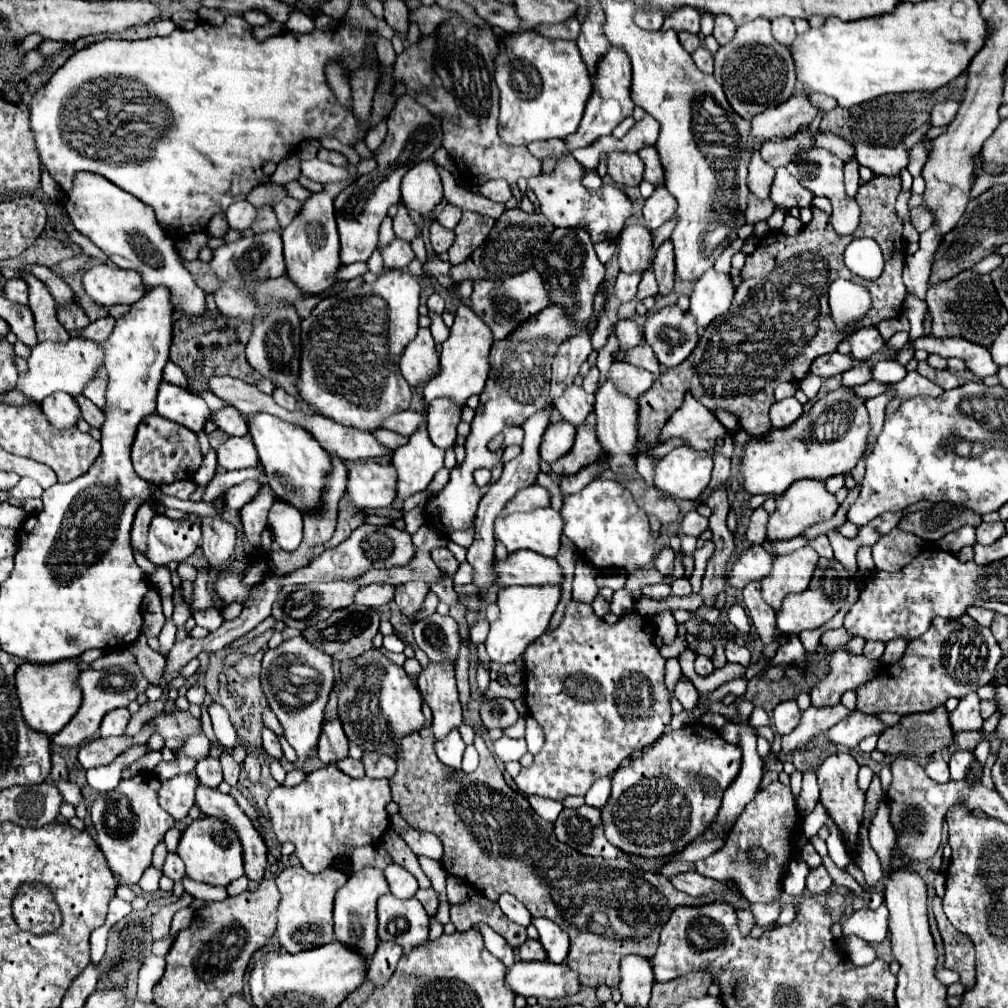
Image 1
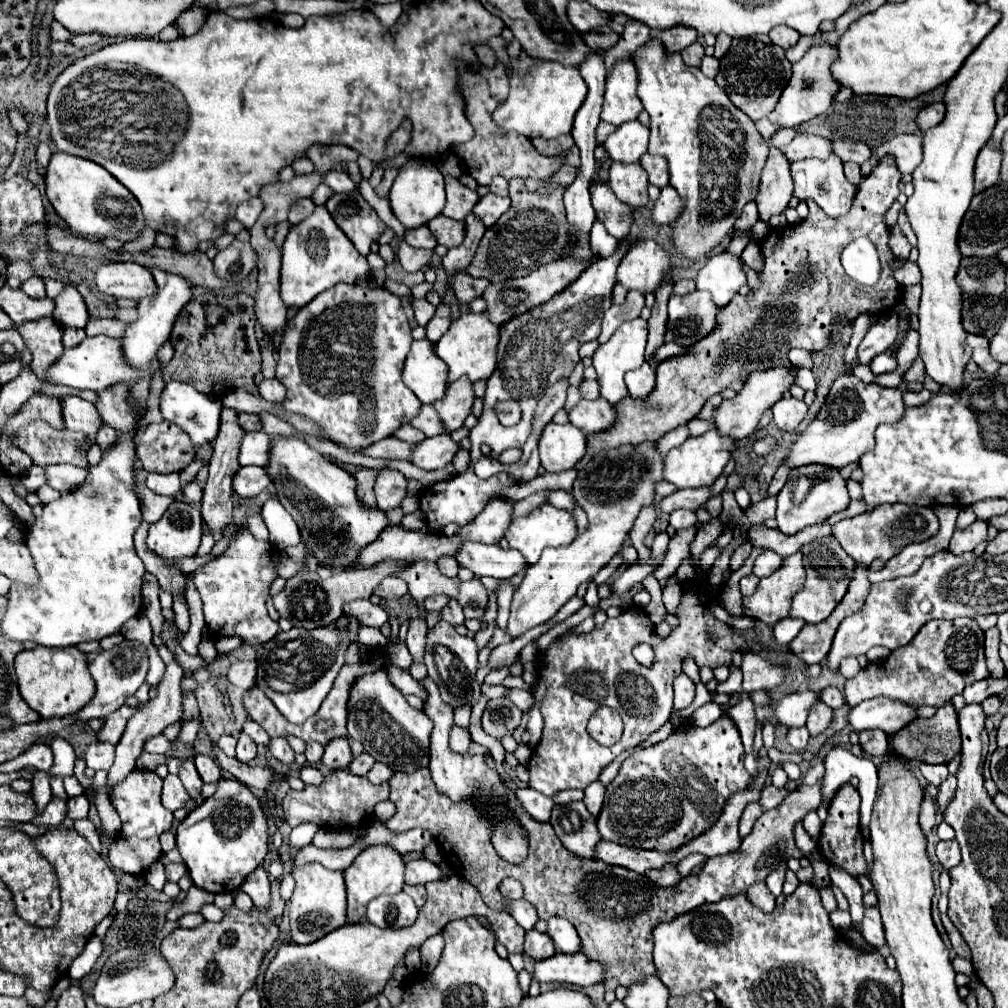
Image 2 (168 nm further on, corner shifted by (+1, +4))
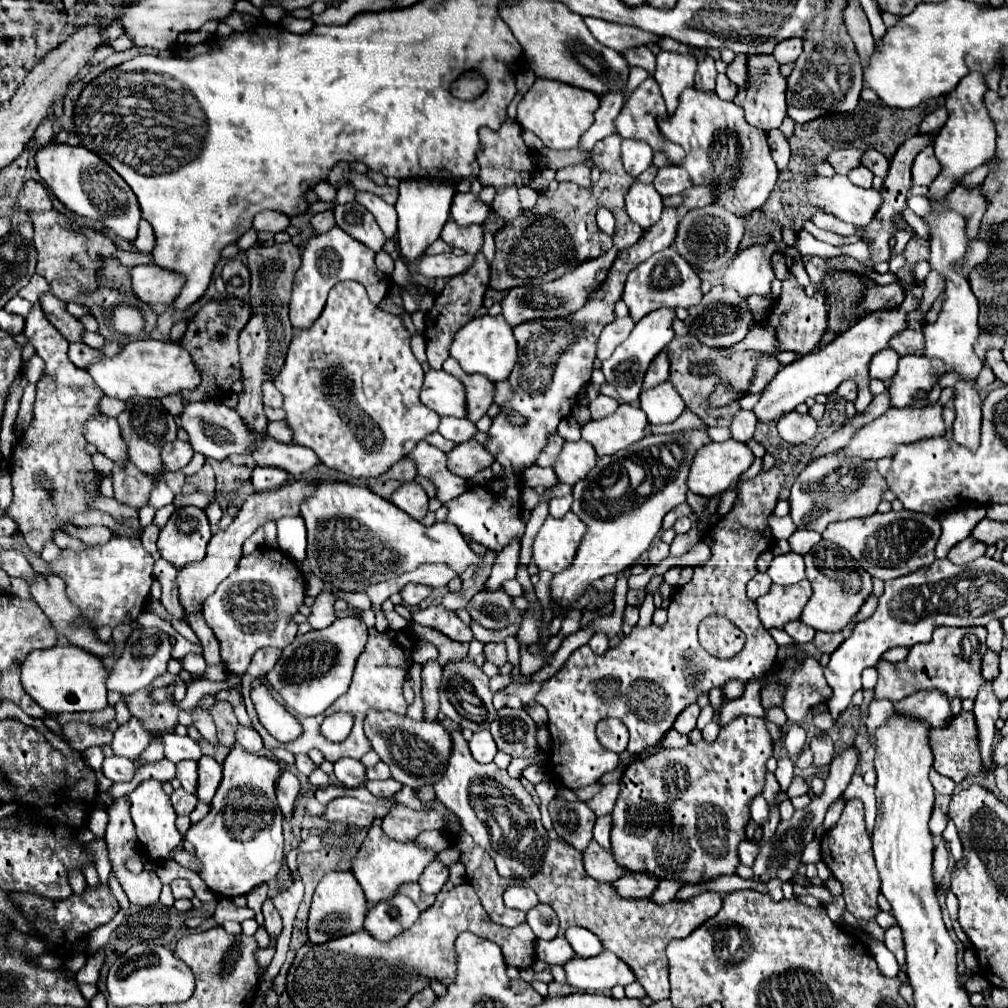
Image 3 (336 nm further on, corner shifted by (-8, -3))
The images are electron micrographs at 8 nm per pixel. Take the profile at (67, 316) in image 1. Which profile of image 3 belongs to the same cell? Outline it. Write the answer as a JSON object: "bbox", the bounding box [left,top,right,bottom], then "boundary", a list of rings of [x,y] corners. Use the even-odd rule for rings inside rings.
{"bbox":[68,343,100,369],"boundary":[[[70,343],[70,353],[68,355],[70,355],[70,361],[76,367],[86,369],[86,363],[90,363],[90,359],[96,359],[100,355],[100,351],[88,347],[86,343]]]}

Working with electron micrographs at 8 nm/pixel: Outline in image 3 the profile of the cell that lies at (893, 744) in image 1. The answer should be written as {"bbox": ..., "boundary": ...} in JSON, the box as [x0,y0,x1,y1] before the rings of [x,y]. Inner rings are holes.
{"bbox":[930,711,982,783],"boundary":[[[962,711],[942,729],[930,729],[930,749],[934,753],[934,769],[940,775],[946,775],[960,783],[966,775],[978,773],[982,769],[982,761],[978,755],[978,733],[972,711]]]}

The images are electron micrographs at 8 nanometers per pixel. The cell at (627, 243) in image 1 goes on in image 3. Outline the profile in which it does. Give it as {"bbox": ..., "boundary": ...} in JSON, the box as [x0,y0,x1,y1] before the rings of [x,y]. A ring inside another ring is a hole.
{"bbox":[622,253,702,321],"boundary":[[[656,253],[628,273],[622,299],[626,301],[634,321],[640,321],[644,315],[660,307],[684,307],[686,309],[698,303],[698,299],[702,299],[700,279],[694,273],[694,269],[686,263],[686,259],[682,259],[678,253],[676,253],[676,263],[668,261],[662,253]]]}

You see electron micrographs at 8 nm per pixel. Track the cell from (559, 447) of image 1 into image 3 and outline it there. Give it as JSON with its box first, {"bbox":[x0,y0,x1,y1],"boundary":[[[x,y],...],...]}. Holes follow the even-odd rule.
{"bbox":[552,439,596,485],"boundary":[[[580,439],[580,441],[564,443],[552,469],[560,483],[574,485],[574,483],[578,483],[578,479],[586,477],[586,471],[590,471],[590,467],[594,467],[594,463],[596,463],[594,447],[588,441]]]}

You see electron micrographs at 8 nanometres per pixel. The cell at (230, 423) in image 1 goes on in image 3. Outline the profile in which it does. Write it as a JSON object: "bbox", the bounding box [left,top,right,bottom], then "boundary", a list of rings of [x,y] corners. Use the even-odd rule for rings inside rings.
{"bbox":[268,421,292,443],"boundary":[[[268,421],[268,437],[282,441],[282,443],[290,443],[292,431],[286,427],[284,421]]]}

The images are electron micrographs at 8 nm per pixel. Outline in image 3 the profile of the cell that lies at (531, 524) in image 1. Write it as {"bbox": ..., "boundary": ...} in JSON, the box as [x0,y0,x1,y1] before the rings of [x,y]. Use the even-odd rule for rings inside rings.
{"bbox":[532,513,586,571],"boundary":[[[568,513],[560,519],[548,515],[540,533],[536,535],[532,561],[540,571],[564,571],[572,563],[584,533],[586,525],[578,519],[578,515]]]}

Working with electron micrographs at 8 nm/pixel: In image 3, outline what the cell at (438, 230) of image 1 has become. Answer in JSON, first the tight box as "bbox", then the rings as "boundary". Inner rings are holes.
{"bbox":[440,219,482,255],"boundary":[[[452,219],[444,225],[440,235],[448,245],[464,249],[466,253],[474,255],[482,249],[482,225],[470,225],[470,227],[458,227]]]}

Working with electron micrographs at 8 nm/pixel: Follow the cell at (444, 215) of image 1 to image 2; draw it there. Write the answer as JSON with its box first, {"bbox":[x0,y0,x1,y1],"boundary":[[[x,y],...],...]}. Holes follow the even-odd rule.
{"bbox":[443,175,479,220],"boundary":[[[447,175],[444,176],[444,180],[445,190],[447,190],[447,204],[443,208],[443,214],[453,220],[463,220],[477,204],[479,194],[471,188],[463,186],[456,178]]]}

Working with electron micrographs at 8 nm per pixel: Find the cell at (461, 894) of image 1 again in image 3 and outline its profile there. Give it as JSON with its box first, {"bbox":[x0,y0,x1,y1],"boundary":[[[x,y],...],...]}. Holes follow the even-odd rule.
{"bbox":[418,861,448,895],"boundary":[[[434,861],[424,869],[424,873],[418,879],[418,885],[422,887],[424,893],[436,895],[442,889],[442,885],[446,883],[446,879],[448,879],[448,867]]]}

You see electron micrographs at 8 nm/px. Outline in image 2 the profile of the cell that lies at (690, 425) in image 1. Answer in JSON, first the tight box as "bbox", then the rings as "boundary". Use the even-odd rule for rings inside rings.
{"bbox":[713,366,799,440],"boundary":[[[791,366],[791,368],[775,368],[775,370],[769,368],[765,372],[751,372],[749,380],[741,388],[741,392],[733,400],[723,400],[721,408],[717,410],[717,414],[713,418],[717,422],[717,430],[725,436],[733,436],[735,440],[751,436],[761,420],[761,414],[765,410],[769,410],[777,400],[781,400],[783,394],[793,386],[797,370],[799,370],[797,366]]]}

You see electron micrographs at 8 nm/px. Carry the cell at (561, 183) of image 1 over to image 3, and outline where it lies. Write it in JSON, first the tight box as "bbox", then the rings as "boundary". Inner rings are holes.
{"bbox":[612,209,642,251],"boundary":[[[616,209],[612,211],[614,217],[616,217],[616,235],[614,235],[614,245],[622,251],[622,249],[628,249],[632,247],[640,237],[642,237],[642,227],[634,225],[630,221],[630,217],[626,215],[624,209]]]}

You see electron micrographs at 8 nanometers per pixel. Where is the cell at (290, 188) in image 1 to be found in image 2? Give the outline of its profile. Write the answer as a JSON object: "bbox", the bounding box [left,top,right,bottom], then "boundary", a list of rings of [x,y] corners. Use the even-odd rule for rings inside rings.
{"bbox":[311,184,335,206],"boundary":[[[319,184],[317,190],[315,190],[315,194],[311,196],[311,200],[313,200],[317,206],[321,206],[321,204],[323,204],[329,196],[333,196],[333,194],[335,194],[335,192],[333,192],[327,184]]]}

